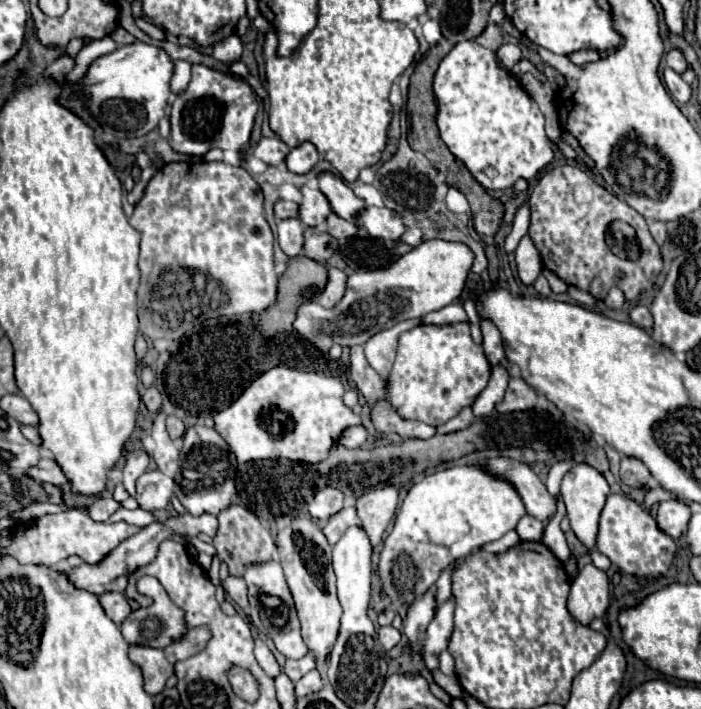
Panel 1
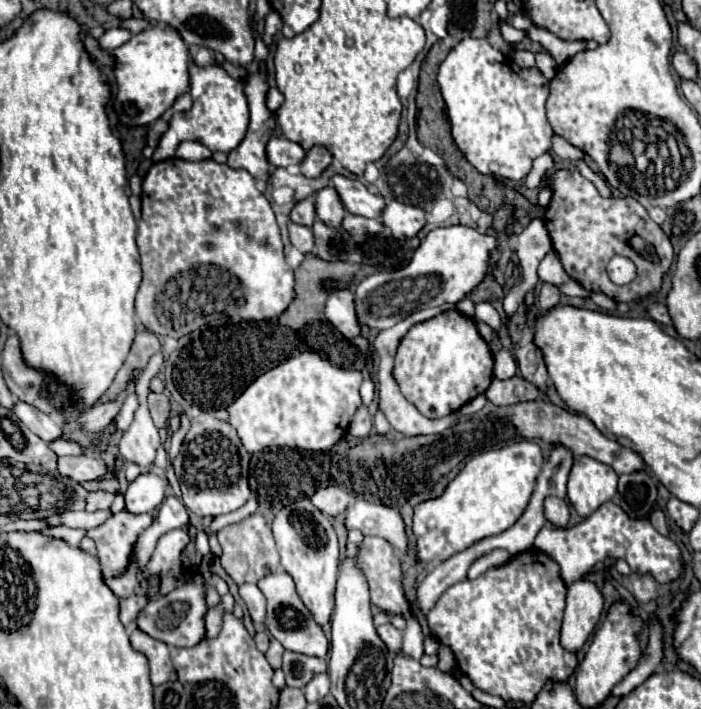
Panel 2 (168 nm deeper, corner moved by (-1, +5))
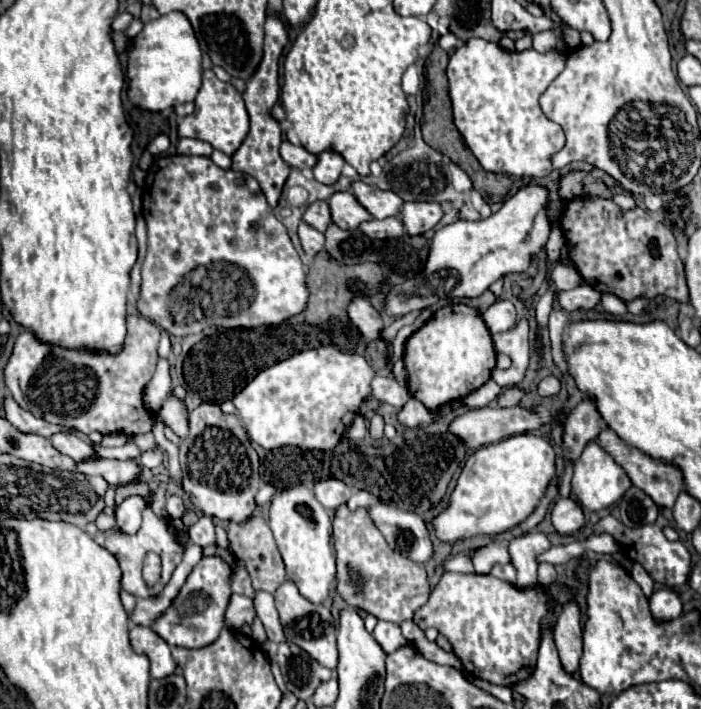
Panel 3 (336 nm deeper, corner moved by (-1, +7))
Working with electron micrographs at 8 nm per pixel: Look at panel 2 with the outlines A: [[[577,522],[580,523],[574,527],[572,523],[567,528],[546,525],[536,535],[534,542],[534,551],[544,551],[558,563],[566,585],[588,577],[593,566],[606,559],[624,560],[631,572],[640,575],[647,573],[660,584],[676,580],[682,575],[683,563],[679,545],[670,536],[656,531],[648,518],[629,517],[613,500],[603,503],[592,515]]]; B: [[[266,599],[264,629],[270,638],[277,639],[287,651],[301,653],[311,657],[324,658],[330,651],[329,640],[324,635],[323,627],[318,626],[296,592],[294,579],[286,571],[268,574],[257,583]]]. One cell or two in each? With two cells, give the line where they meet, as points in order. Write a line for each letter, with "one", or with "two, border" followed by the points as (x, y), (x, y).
A: one
B: one

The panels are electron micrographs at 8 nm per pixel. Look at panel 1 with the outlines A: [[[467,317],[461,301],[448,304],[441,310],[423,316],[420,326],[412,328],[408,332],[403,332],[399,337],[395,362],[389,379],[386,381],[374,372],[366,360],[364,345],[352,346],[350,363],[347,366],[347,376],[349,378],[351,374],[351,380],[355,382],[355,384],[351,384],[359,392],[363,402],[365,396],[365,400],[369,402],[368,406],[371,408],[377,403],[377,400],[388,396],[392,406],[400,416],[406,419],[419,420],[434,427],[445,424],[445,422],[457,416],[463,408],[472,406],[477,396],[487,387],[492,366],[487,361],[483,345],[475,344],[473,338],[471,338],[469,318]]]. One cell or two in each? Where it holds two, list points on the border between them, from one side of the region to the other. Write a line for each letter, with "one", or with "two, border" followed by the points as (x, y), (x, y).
A: two, border (467, 323), (462, 321), (444, 324), (422, 324)

